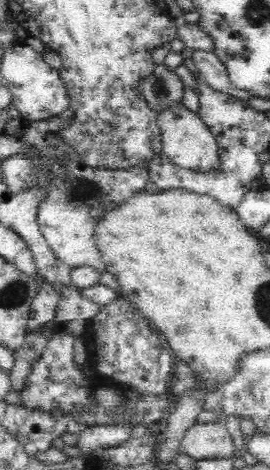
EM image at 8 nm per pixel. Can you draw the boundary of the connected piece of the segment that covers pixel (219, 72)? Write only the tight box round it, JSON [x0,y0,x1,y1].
[191,49,254,100]

